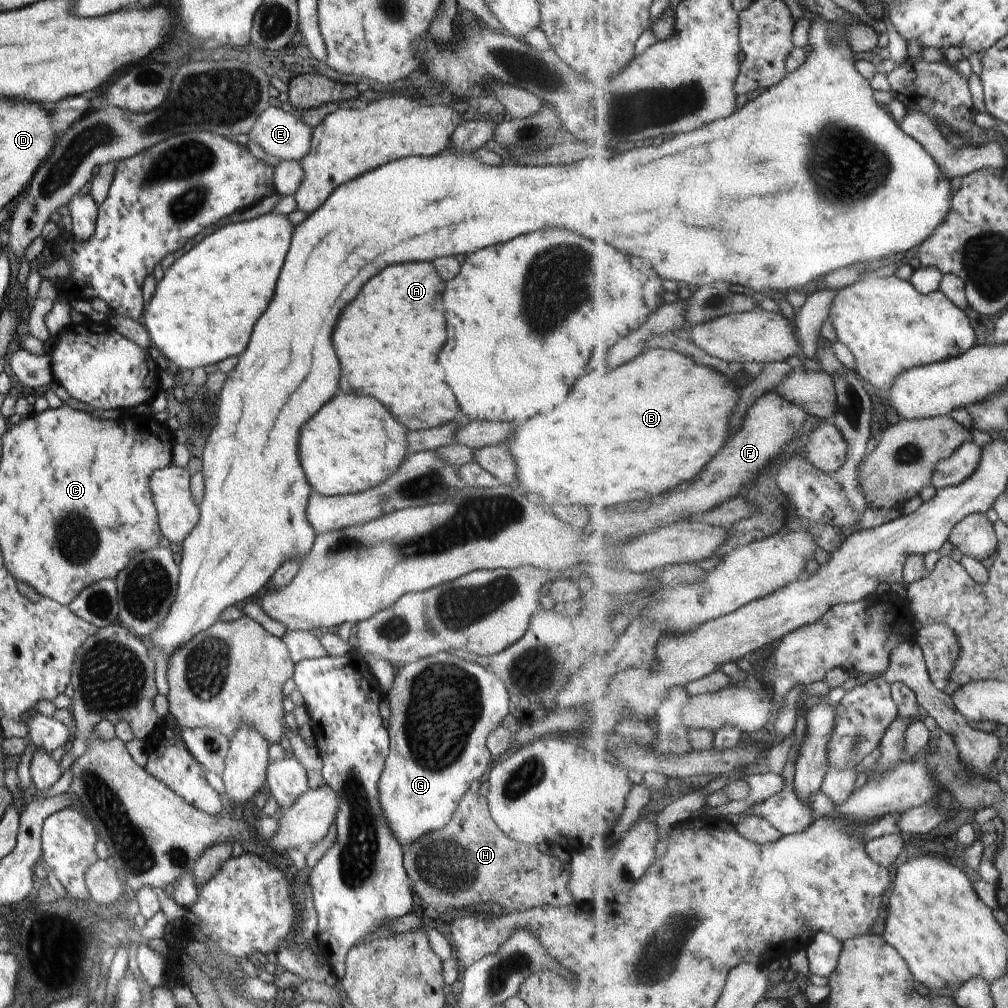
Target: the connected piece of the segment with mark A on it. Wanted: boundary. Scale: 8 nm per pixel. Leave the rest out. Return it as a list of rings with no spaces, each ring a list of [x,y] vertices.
[[[432,263],[400,264],[370,278],[356,300],[342,312],[332,334],[332,346],[340,360],[340,391],[377,398],[408,431],[421,431],[448,424],[460,412],[454,392],[442,378],[438,356],[446,344],[446,317],[440,312],[445,282]]]

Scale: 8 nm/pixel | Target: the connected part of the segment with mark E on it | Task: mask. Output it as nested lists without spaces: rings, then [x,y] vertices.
[[[270,105],[260,113],[250,131],[266,154],[284,161],[302,160],[311,147],[313,128],[300,122],[296,116]]]

